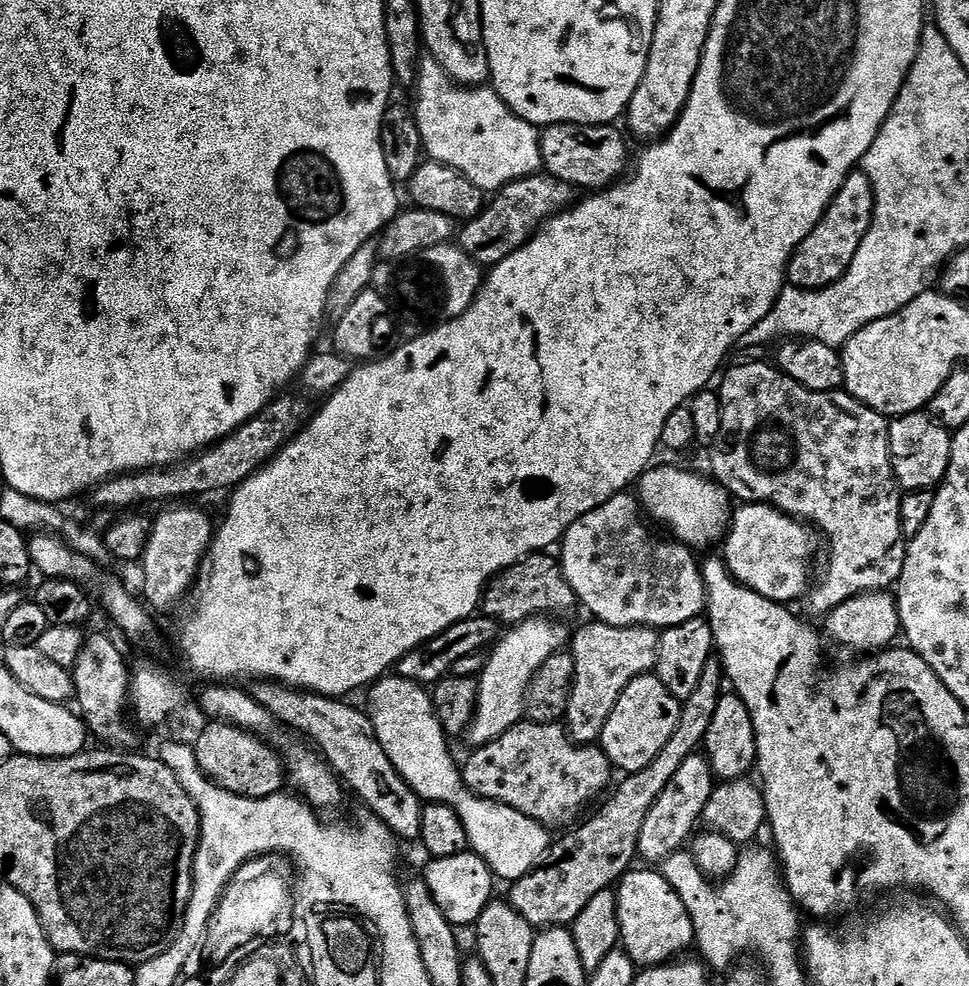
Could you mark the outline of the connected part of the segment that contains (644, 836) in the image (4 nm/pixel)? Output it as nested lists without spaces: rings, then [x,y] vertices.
[[[697,754],[686,758],[686,762],[682,762],[682,766],[676,771],[674,778],[670,778],[670,786],[666,786],[666,790],[662,790],[658,802],[654,802],[650,814],[646,814],[646,822],[642,826],[642,834],[638,838],[639,859],[656,866],[667,856],[681,851],[697,831],[706,810],[706,802],[710,802],[713,787],[712,766],[708,762],[707,755]]]

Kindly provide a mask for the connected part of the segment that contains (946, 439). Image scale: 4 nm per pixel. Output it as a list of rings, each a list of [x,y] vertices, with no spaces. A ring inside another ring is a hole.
[[[927,411],[911,412],[895,417],[889,423],[888,437],[892,451],[892,465],[896,482],[901,489],[910,492],[923,492],[935,489],[944,483],[952,457],[953,433],[932,419]]]

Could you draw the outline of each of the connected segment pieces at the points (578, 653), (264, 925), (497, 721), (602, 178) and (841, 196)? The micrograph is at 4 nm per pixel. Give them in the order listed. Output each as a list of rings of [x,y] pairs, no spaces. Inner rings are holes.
[[[592,622],[589,628],[575,629],[570,651],[576,666],[576,678],[566,713],[566,731],[577,744],[592,746],[599,741],[604,723],[610,718],[622,690],[639,676],[655,669],[660,632],[646,626],[610,626]]]
[[[279,853],[258,856],[253,860],[249,860],[240,867],[235,875],[232,876],[231,882],[227,886],[227,890],[220,897],[217,908],[213,912],[213,916],[209,921],[208,929],[210,929],[210,944],[206,948],[209,963],[216,962],[227,963],[232,954],[232,948],[236,948],[240,942],[244,942],[246,938],[250,938],[254,932],[260,932],[267,935],[272,928],[273,937],[280,938],[283,932],[288,932],[297,919],[295,914],[294,897],[294,865],[287,856],[281,856]]]
[[[532,616],[521,624],[509,627],[496,643],[491,645],[484,669],[478,677],[478,698],[474,701],[476,717],[468,724],[468,740],[473,749],[482,748],[502,738],[506,730],[525,719],[526,697],[534,674],[542,670],[542,665],[545,664],[546,658],[550,658],[550,654],[561,651],[570,640],[570,628],[568,632],[567,626],[556,620],[559,619]]]
[[[615,123],[547,125],[540,132],[543,171],[562,182],[573,184],[578,190],[603,190],[612,187],[630,168],[628,144],[616,127]]]
[[[863,170],[851,172],[818,226],[814,226],[814,230],[810,230],[796,248],[792,261],[788,263],[787,283],[793,288],[819,290],[841,280],[854,262],[854,254],[858,254],[862,238],[866,238],[870,230],[875,205],[874,186],[870,178]]]

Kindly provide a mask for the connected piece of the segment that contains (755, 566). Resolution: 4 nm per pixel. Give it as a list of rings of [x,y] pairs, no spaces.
[[[741,503],[732,513],[732,522],[723,541],[722,559],[728,566],[728,571],[745,584],[750,590],[762,594],[771,600],[777,600],[779,604],[787,605],[788,600],[796,600],[809,591],[808,563],[812,560],[812,551],[816,544],[812,541],[813,529],[807,523],[801,522],[794,516],[788,516],[785,512],[778,511],[770,504],[745,504]]]

